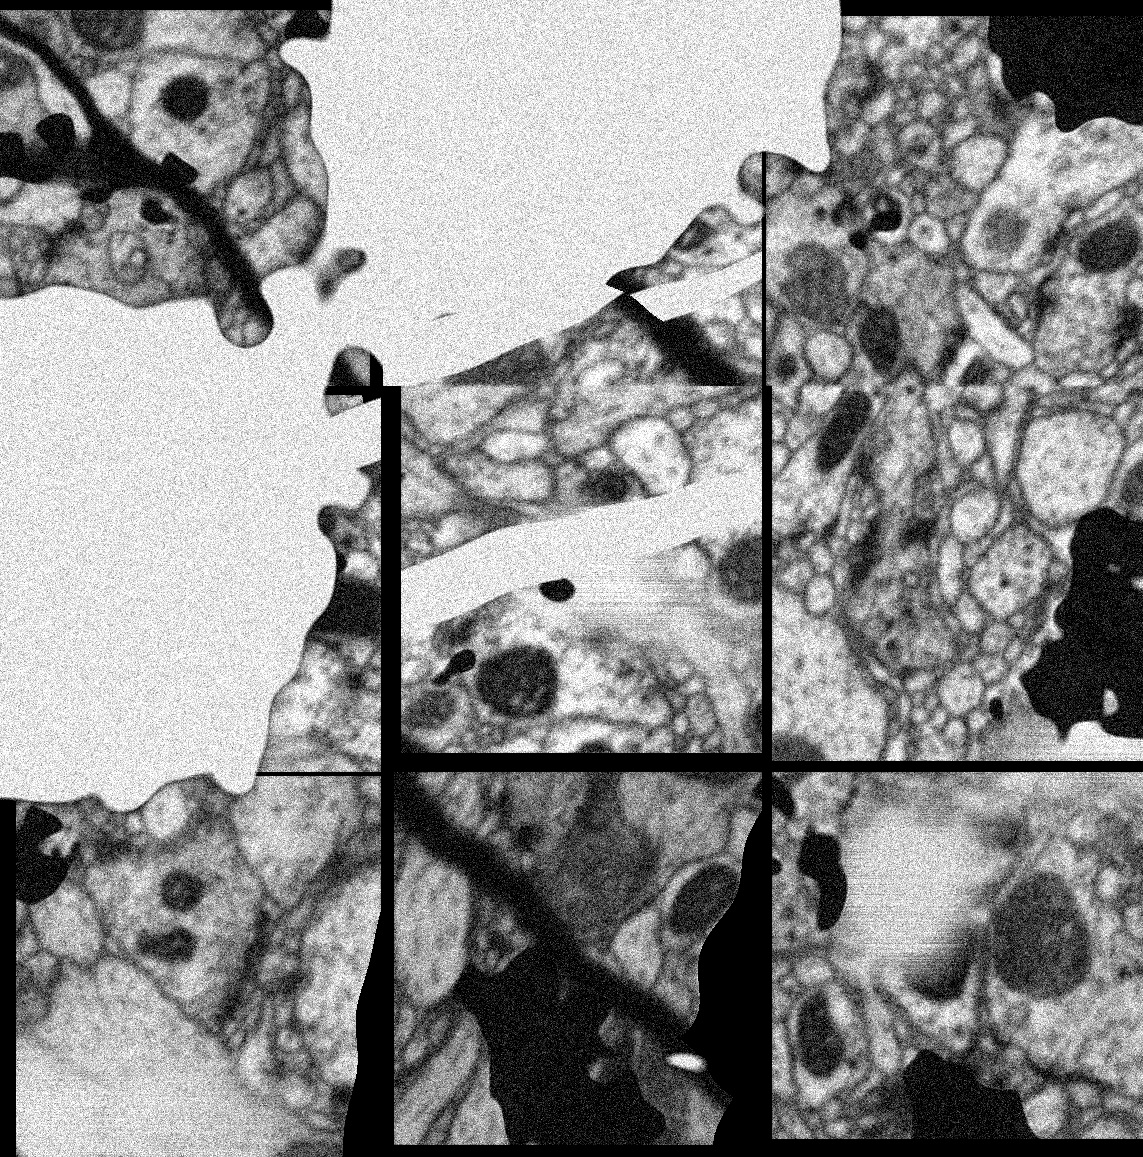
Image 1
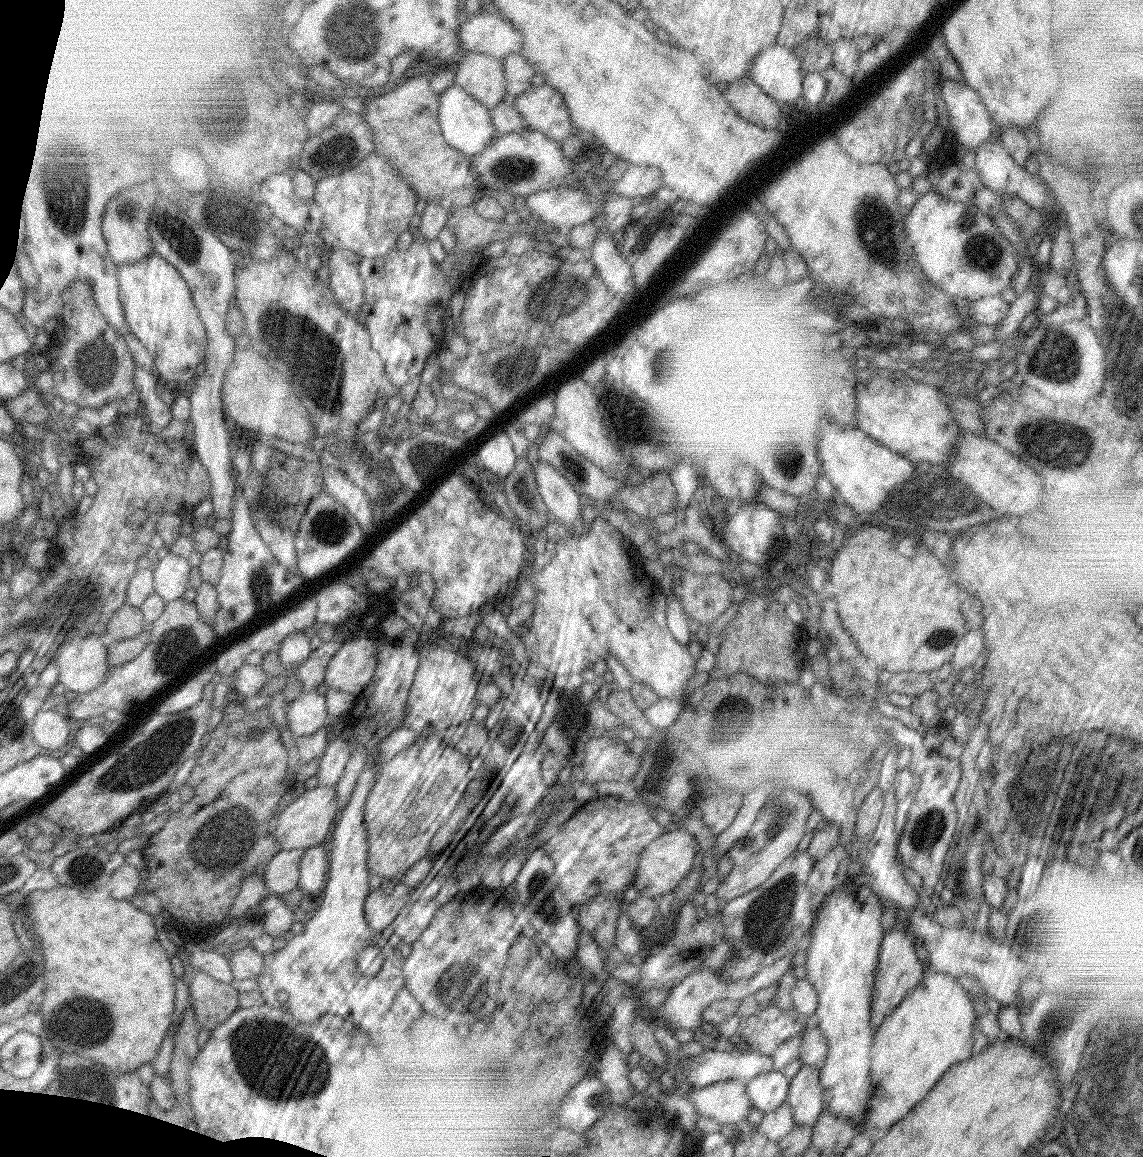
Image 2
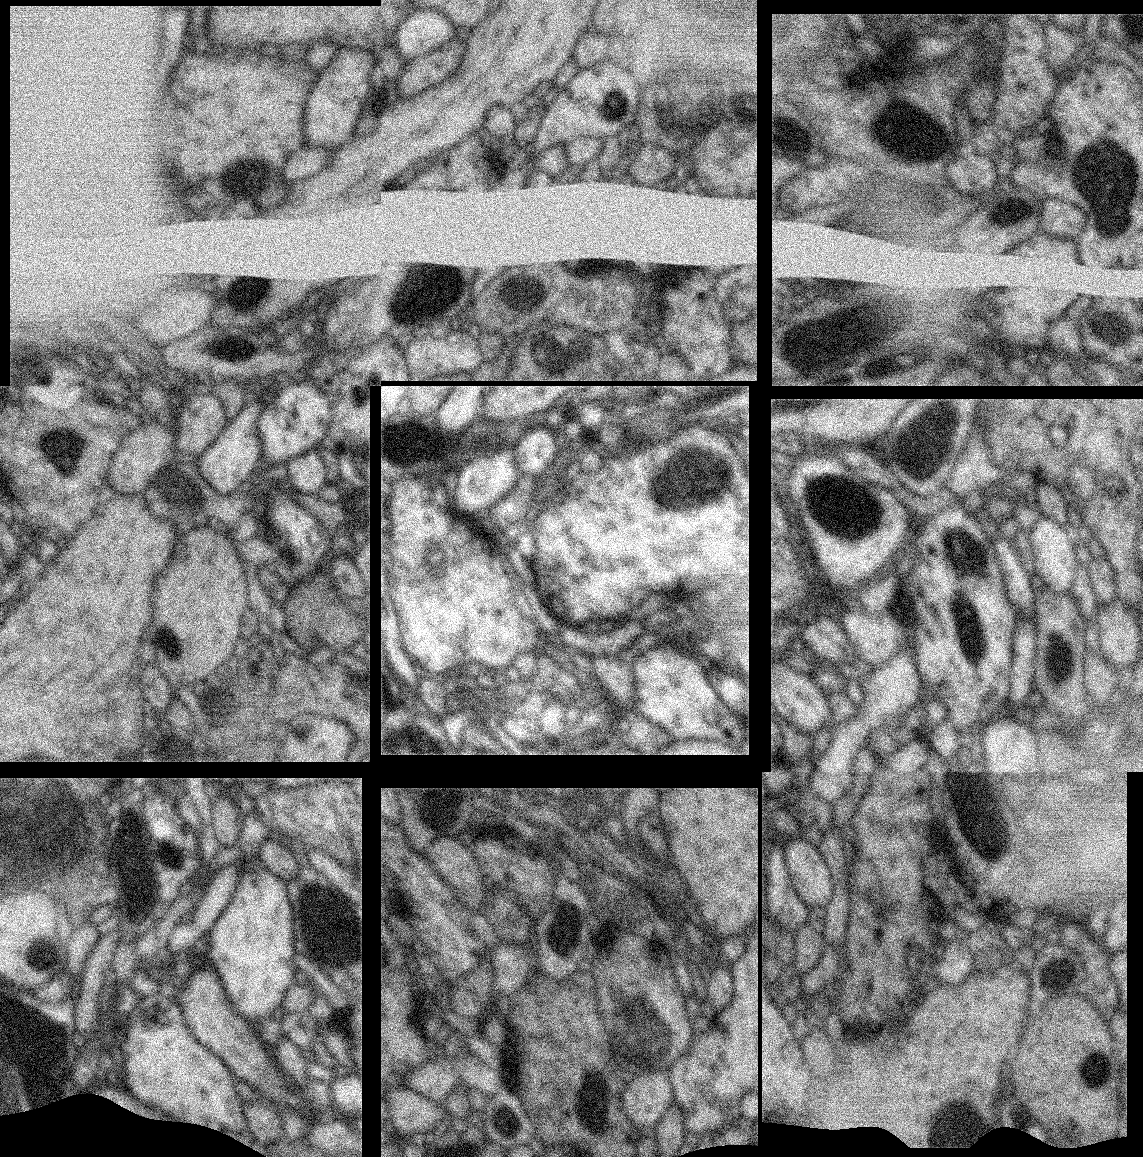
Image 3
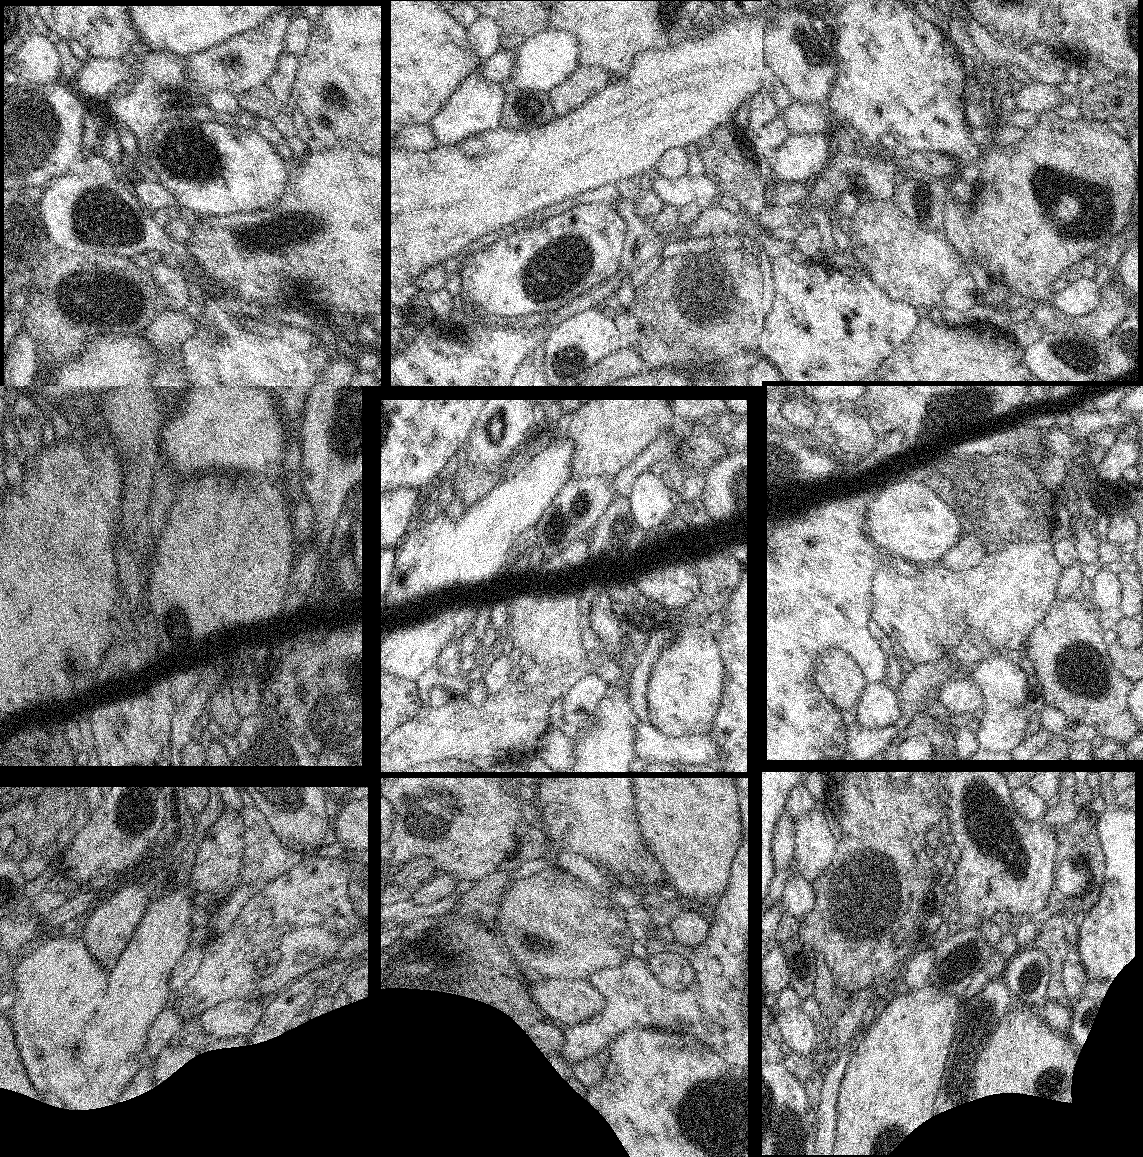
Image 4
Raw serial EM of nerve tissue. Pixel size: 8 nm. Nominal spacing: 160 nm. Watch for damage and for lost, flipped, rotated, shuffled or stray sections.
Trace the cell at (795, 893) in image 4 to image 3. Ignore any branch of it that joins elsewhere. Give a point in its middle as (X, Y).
(809, 948)

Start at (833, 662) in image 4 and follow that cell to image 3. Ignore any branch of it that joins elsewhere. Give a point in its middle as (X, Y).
(800, 701)

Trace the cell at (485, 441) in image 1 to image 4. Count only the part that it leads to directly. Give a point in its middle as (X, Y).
(545, 62)

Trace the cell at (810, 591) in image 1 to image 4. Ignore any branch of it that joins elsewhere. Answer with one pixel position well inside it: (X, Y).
(919, 971)

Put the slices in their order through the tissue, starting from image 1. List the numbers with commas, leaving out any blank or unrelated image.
1, 3, 2, 4

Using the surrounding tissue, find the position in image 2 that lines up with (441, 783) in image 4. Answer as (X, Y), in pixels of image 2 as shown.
(613, 822)

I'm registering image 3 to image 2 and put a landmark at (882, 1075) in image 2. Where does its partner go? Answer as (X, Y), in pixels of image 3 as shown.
(209, 1085)

